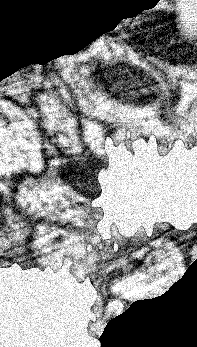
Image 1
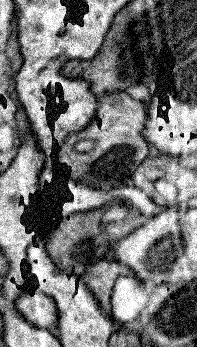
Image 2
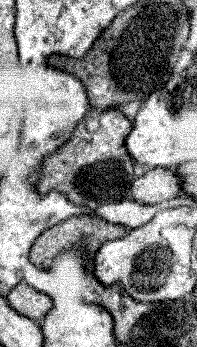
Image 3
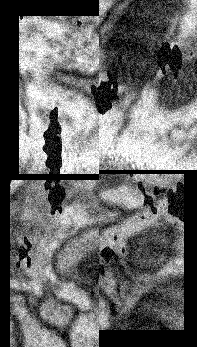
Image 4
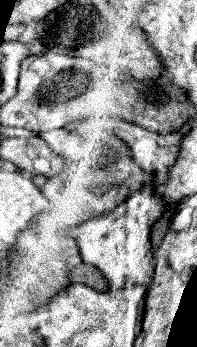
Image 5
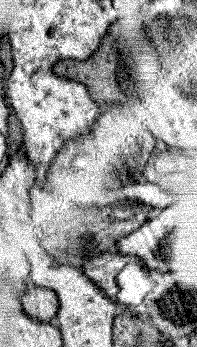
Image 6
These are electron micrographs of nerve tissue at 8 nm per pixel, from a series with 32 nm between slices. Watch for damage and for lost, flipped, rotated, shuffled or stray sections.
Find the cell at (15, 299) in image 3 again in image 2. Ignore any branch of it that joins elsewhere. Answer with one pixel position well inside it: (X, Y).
(39, 311)

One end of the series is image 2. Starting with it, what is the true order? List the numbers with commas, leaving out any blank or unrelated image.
2, 6, 5, 1, 4, 3

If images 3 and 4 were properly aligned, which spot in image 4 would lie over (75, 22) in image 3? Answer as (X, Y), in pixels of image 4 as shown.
(87, 43)

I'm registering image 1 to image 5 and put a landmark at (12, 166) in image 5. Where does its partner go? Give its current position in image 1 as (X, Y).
(33, 111)

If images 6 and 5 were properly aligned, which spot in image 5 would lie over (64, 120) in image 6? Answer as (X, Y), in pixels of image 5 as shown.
(108, 230)

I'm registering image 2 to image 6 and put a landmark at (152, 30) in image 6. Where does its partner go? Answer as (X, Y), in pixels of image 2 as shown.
(156, 15)

